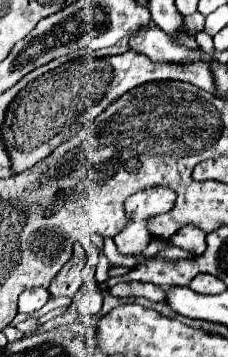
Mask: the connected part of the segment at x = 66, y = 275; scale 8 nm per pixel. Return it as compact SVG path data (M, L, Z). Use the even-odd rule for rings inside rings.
M75 243L71 258L55 276L55 280L51 280L49 294L73 298L82 285L79 267L84 267L85 263L85 252L78 243Z

